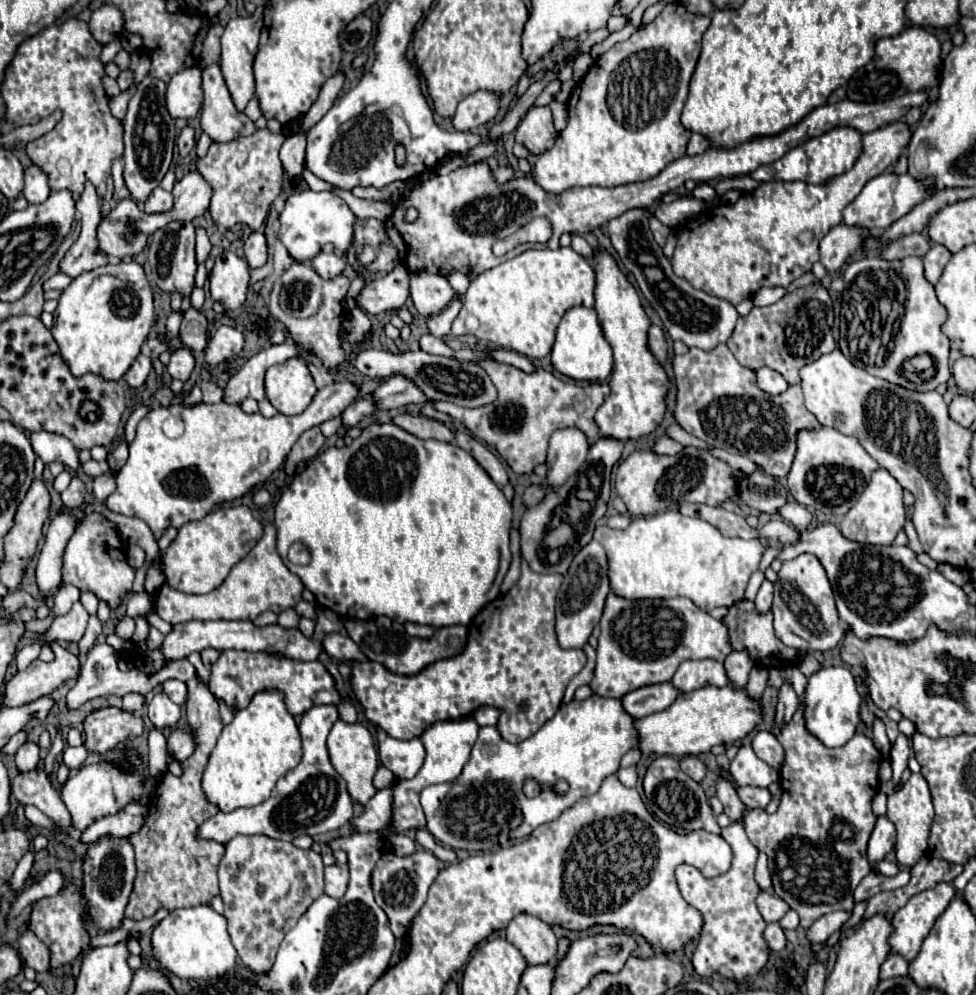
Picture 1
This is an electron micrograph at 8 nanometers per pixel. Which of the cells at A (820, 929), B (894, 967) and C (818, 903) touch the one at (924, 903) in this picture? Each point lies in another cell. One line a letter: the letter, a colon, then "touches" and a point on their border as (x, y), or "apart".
A: apart
B: touches (900, 955)
C: apart

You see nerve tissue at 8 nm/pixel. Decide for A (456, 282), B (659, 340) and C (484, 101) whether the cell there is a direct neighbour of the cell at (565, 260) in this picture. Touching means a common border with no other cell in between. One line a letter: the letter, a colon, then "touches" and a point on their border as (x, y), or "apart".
A: touches (466, 289)
B: apart
C: apart

